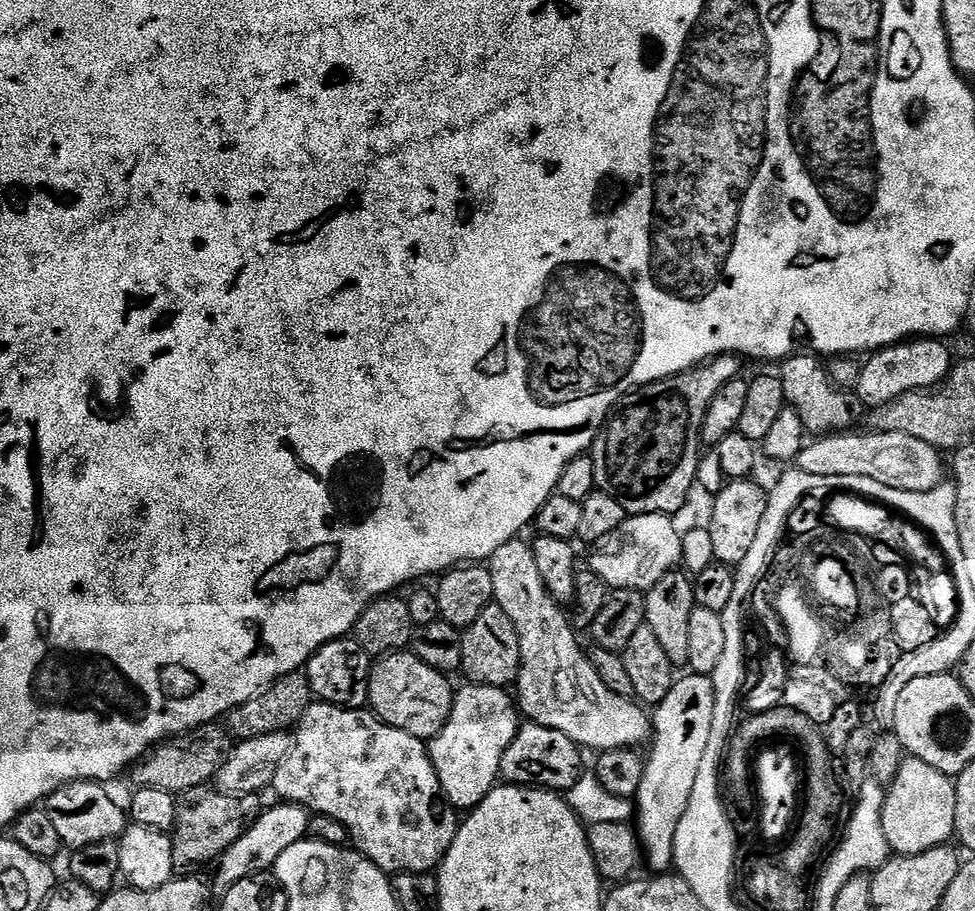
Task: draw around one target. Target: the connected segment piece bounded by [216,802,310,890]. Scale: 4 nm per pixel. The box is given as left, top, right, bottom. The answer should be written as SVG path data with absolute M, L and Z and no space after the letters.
M276 802L273 808L265 807L255 822L230 846L225 850L223 856L218 861L220 869L216 872L216 884L220 890L227 890L230 886L237 884L239 880L247 880L257 874L264 874L267 870L275 869L278 858L290 850L299 840L305 839L309 835L308 819L310 813L307 808L300 804L289 804L287 802Z

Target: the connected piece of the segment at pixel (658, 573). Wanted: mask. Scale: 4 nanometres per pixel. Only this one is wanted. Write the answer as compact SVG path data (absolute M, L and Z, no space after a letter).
M662 514L628 516L622 522L622 526L618 526L618 530L606 534L606 538L602 538L599 544L591 545L590 552L592 552L592 557L589 558L587 567L594 574L598 574L609 589L638 588L647 590L655 586L658 578L673 571L681 563L682 535L674 530L674 522L670 516Z

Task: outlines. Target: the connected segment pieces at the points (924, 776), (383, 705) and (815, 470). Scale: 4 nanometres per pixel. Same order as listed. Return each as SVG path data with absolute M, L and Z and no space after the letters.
M908 756L894 782L887 785L880 817L886 842L895 855L917 856L931 848L947 845L951 841L948 839L956 836L956 786L953 777Z
M411 651L394 652L377 659L371 665L368 704L371 711L379 716L385 724L394 726L398 730L406 730L406 734L414 734L414 738L427 742L439 734L442 726L446 726L446 722L450 718L454 688L448 685L448 680L449 677L445 673L426 666L426 662L422 662L418 657L412 655Z
M856 430L839 434L824 434L813 442L805 443L804 449L796 455L795 467L806 474L818 474L818 478L838 478L853 476L854 478L874 478L874 482L882 482L882 486L897 488L903 492L929 492L937 488L946 476L946 464L940 461L941 453L934 446L922 442L919 438L910 438L910 434L894 434L893 432L869 431L869 436L859 436Z

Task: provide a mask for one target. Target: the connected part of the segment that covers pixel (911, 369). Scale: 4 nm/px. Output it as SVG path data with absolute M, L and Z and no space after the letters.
M909 338L871 353L860 365L858 386L854 389L865 409L881 408L902 394L919 388L935 388L944 381L954 363L954 355L944 344L947 343L940 338Z

